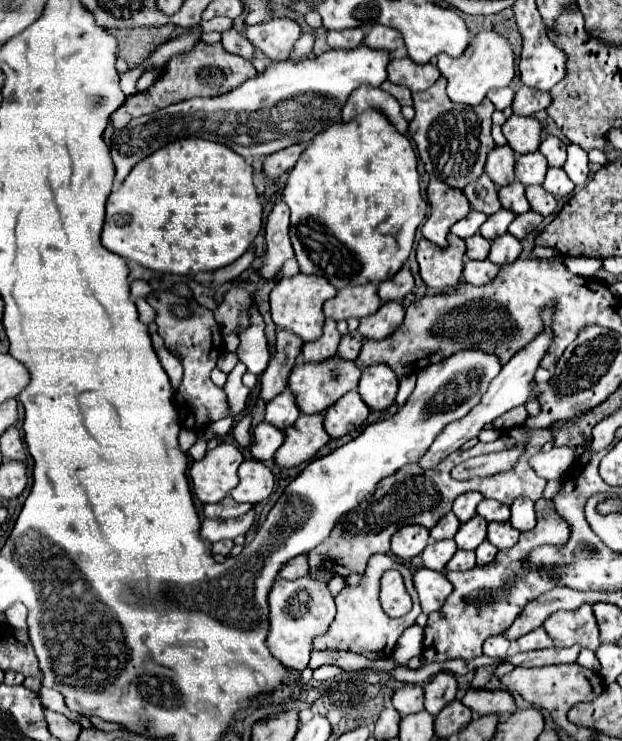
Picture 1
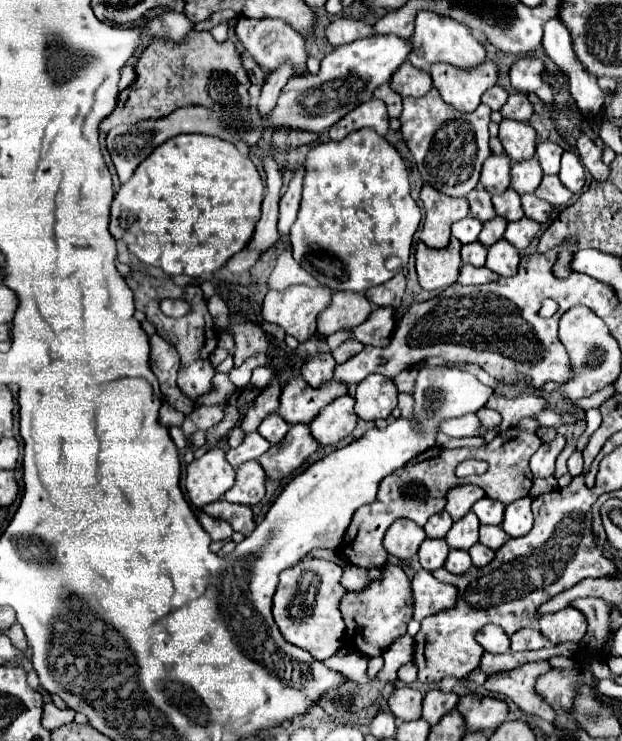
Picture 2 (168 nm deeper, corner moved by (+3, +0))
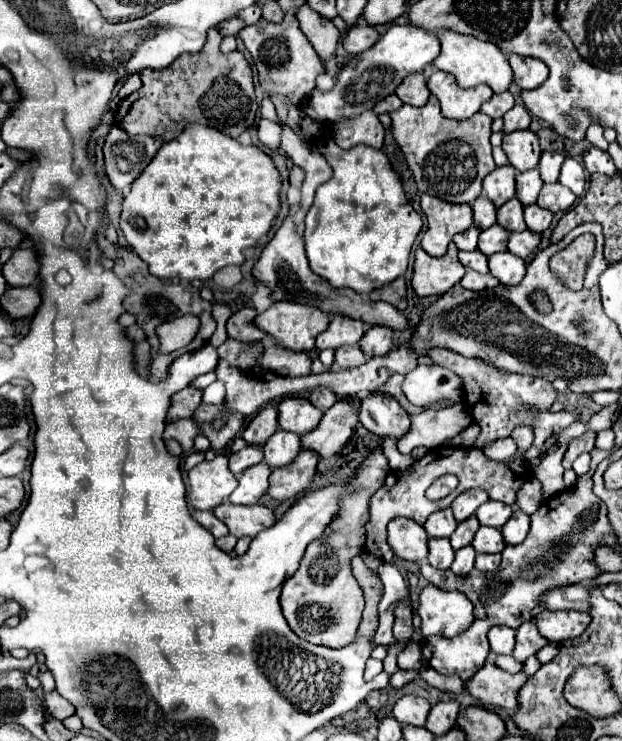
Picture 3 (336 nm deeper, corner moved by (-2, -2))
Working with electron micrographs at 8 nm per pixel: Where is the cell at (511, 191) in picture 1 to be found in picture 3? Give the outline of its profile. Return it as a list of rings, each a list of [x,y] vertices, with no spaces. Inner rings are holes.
[[[512,198],[504,206],[498,208],[498,224],[502,228],[506,228],[508,232],[522,232],[522,230],[526,230],[522,204],[520,204],[518,198]]]

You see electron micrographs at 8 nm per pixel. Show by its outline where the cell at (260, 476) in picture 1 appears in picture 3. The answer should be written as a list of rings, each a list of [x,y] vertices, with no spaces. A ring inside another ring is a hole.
[[[266,462],[256,464],[242,472],[238,480],[238,488],[230,494],[230,502],[234,504],[258,504],[258,500],[268,492],[268,476],[272,474]]]

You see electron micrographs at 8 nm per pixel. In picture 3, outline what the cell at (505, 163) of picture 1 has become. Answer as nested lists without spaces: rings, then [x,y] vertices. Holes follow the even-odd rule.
[[[510,164],[500,166],[494,172],[490,172],[490,176],[486,176],[484,194],[492,200],[492,204],[496,208],[500,208],[504,202],[508,202],[510,198],[516,196],[514,178],[516,178],[516,170]]]

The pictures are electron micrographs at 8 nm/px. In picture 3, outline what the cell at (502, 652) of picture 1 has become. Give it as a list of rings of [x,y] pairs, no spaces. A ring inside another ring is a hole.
[[[494,626],[488,632],[490,648],[496,654],[512,654],[512,650],[514,650],[514,636],[516,636],[516,630],[506,628],[506,626]]]

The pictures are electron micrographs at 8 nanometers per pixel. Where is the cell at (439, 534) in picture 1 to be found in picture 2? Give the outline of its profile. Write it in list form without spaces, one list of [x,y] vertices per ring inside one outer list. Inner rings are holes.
[[[439,512],[439,514],[431,516],[423,528],[427,532],[427,538],[445,538],[447,532],[451,530],[451,526],[453,526],[451,516],[447,512]]]

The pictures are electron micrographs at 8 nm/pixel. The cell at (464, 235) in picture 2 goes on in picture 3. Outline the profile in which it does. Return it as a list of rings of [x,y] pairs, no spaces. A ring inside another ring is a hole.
[[[472,226],[472,228],[468,228],[466,232],[456,234],[456,236],[454,236],[454,244],[458,246],[458,250],[476,250],[478,234],[480,234],[480,230]]]

